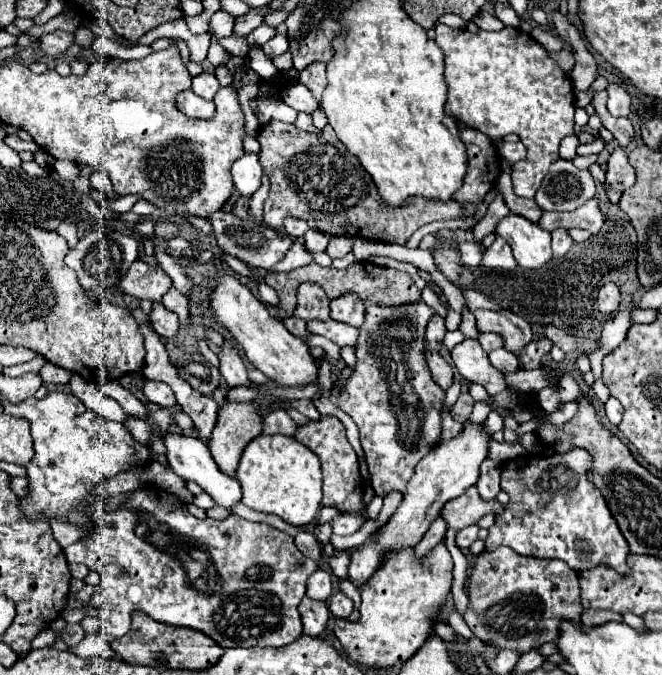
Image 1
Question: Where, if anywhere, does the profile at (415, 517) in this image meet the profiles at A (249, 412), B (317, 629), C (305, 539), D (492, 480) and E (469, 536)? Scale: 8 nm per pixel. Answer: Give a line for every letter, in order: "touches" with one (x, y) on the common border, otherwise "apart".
A: apart
B: apart
C: apart
D: touches (480, 469)
E: apart

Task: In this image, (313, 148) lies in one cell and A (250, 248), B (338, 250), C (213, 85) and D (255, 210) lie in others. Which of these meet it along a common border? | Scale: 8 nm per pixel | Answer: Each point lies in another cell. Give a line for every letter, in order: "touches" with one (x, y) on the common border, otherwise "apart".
A: touches (271, 228)
B: touches (343, 235)
C: apart
D: touches (268, 195)

